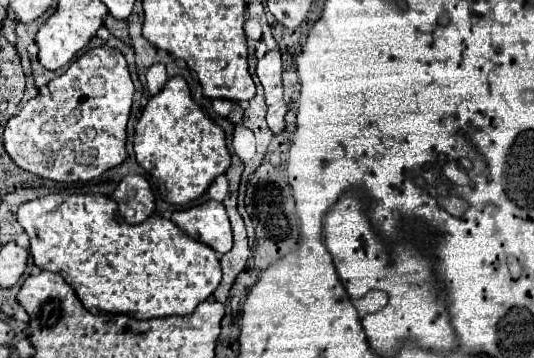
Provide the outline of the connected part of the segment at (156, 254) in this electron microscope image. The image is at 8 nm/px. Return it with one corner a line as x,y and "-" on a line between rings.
50,193
24,203
18,209
18,223
30,237
30,255
34,265
60,273
76,291
82,305
92,313
122,314
138,320
190,315
198,303
214,293
222,277
218,257
208,245
186,237
186,233
182,233
172,221
160,215
130,225
120,217
116,203
106,195

